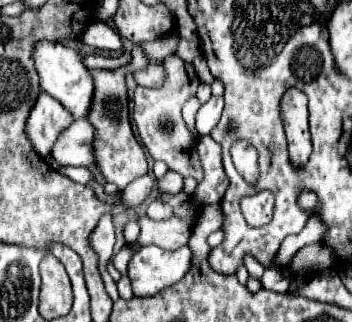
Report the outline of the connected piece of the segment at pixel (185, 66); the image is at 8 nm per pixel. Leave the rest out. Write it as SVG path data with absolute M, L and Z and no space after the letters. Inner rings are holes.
M174 54L166 56L162 66L164 66L166 78L164 78L164 84L160 88L144 88L144 86L136 88L132 118L138 126L138 132L140 132L140 138L146 146L146 150L150 152L150 156L154 160L166 162L168 168L180 172L182 176L192 176L196 180L202 180L200 160L192 160L192 152L194 152L196 142L190 138L190 132L188 132L188 128L182 120L182 114L180 114L184 102L196 94L200 80L194 72L194 66L190 62L180 60Z

